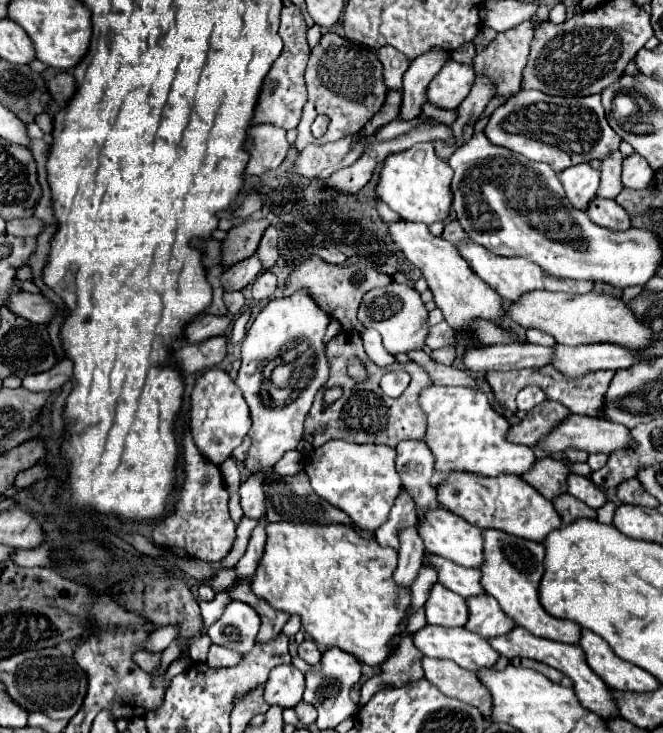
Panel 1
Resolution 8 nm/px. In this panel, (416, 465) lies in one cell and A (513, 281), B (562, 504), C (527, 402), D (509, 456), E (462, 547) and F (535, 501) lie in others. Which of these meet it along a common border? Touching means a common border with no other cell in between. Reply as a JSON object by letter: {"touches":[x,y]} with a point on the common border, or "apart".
{"A":"apart","B":"apart","C":"apart","D":{"touches":[432,465]},"E":{"touches":[426,512]},"F":{"touches":[437,498]}}

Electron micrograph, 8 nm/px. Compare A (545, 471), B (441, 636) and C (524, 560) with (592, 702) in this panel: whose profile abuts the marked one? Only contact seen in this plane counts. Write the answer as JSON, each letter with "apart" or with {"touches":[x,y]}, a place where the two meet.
{"A":"apart","B":{"touches":[493,647]},"C":{"touches":[544,637]}}

